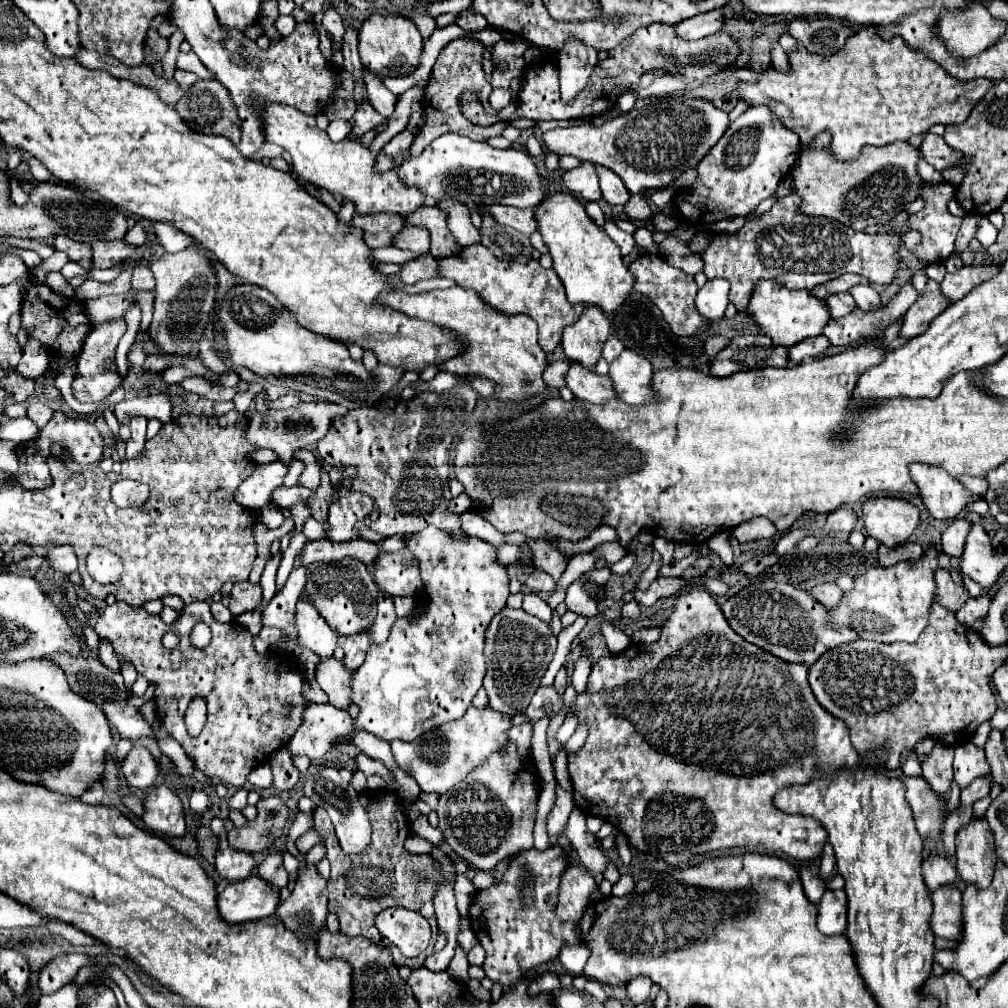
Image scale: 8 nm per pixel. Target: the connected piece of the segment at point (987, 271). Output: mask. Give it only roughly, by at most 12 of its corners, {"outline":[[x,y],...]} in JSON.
{"outline":[[1000,262],[964,266],[946,274],[942,292],[964,298],[978,284],[994,278]]}

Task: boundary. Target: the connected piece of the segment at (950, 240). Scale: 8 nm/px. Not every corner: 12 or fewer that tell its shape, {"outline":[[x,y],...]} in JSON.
{"outline":[[950,184],[924,186],[926,206],[910,216],[922,234],[916,256],[944,262],[954,252],[962,218],[946,208]]}

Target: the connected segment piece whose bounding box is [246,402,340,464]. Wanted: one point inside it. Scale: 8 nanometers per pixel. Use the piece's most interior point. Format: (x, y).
(283, 431)

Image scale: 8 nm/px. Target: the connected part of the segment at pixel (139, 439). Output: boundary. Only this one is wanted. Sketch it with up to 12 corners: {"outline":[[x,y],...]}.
{"outline":[[146,418],[130,420],[126,460],[135,458],[146,444]]}

